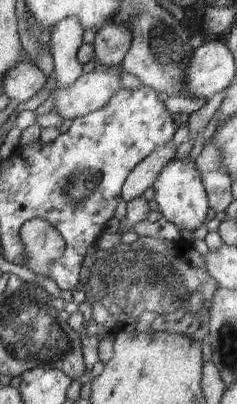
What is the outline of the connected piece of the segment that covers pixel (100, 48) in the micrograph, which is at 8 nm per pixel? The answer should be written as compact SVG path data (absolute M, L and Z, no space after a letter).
M106 23L97 31L93 42L95 59L108 67L120 65L131 43L131 33L126 26Z

